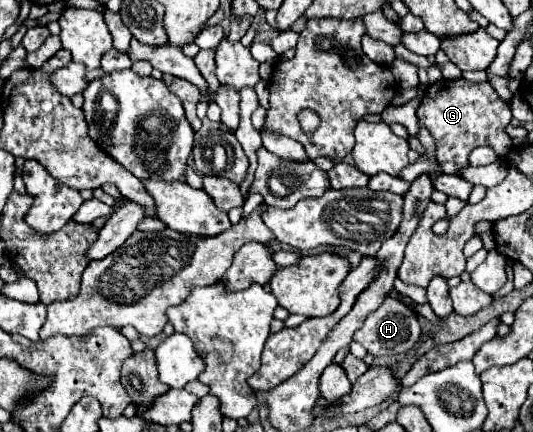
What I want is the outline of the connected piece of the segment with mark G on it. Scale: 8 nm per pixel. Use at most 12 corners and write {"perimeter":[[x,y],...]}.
{"perimeter":[[441,79],[417,117],[433,135],[443,173],[469,153],[511,149],[513,115],[489,81]]}

